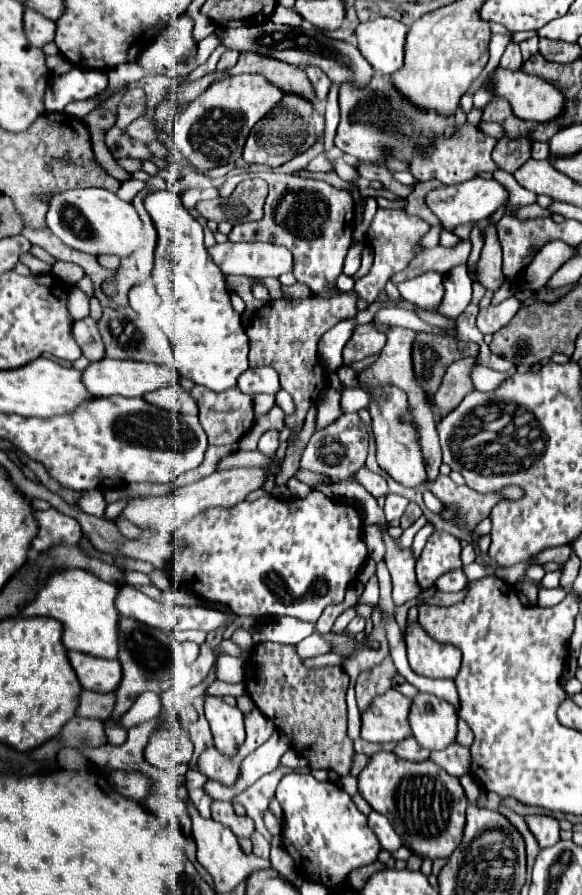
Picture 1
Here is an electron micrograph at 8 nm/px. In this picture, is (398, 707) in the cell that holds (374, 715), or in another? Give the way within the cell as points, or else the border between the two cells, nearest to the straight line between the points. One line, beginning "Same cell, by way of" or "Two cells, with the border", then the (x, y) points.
Same cell, by way of (387, 720)

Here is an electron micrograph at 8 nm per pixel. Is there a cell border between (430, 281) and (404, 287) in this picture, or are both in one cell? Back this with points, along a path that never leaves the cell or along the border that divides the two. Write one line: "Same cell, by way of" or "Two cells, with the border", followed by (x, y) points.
Same cell, by way of (417, 288)

